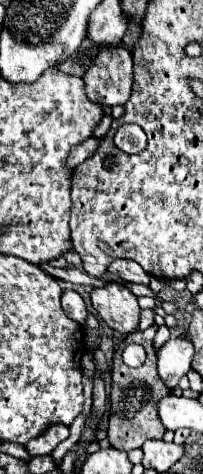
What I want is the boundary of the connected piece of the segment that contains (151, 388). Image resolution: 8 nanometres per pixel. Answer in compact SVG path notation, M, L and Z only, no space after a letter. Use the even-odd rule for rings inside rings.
M155 323L149 329L141 331L141 333L129 333L117 345L117 351L115 351L115 357L113 357L113 373L111 373L113 385L111 385L111 395L109 395L111 415L109 415L107 439L117 449L131 451L135 447L143 447L143 443L147 439L163 439L163 435L165 435L165 427L163 427L163 423L159 419L157 405L159 405L161 399L171 395L171 391L161 381L161 377L157 373L157 357L155 357L155 345L153 345L155 333L157 333L157 325ZM129 343L139 343L147 351L147 361L141 367L137 367L137 369L127 367L123 363L123 359L121 359L121 353L125 349L125 345L129 345Z

